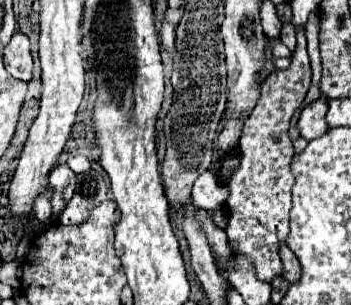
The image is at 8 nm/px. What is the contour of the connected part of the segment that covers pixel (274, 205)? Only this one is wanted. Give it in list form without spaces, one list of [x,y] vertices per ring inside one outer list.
[[[295,28],[297,32],[297,50],[293,54],[291,66],[287,70],[279,70],[267,76],[265,84],[261,86],[261,96],[259,102],[255,106],[255,110],[251,112],[251,116],[247,118],[245,126],[243,126],[243,136],[239,142],[239,158],[241,158],[241,166],[233,172],[231,180],[227,182],[227,186],[231,188],[231,196],[227,200],[227,216],[229,216],[229,224],[225,228],[229,244],[235,244],[247,258],[253,260],[255,264],[255,272],[259,280],[271,282],[275,276],[281,276],[281,258],[279,258],[279,246],[285,242],[287,234],[289,234],[289,212],[291,212],[291,188],[295,184],[295,176],[291,172],[291,158],[293,158],[293,142],[287,134],[291,118],[295,114],[295,110],[301,106],[301,102],[307,96],[307,90],[311,86],[311,64],[309,64],[309,56],[307,56],[307,38],[305,38],[305,28]]]

